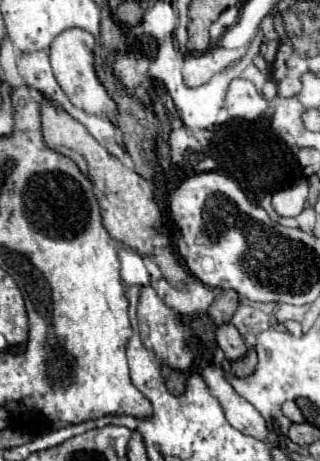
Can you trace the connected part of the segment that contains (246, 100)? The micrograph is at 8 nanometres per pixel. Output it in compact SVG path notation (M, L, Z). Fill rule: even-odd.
M234 79L226 93L226 111L234 119L256 121L268 107L268 99L246 79Z

